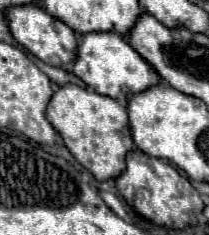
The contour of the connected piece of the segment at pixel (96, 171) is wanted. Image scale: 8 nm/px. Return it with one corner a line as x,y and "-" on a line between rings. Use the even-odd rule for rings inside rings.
65,84
59,86
47,102
47,120
73,158
97,180
117,178
125,170
125,154
133,150
133,146
131,134
127,134
127,114
123,114
123,104
117,100
75,84

